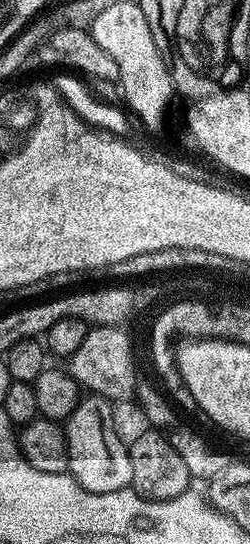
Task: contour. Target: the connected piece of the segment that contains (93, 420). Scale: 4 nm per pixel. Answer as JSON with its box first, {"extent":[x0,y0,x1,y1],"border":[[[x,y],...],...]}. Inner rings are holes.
{"extent":[64,394,132,492],"border":[[[86,394],[79,399],[72,414],[64,422],[69,475],[89,492],[115,492],[130,487],[132,462],[127,441],[122,441],[114,421],[115,405],[105,396]]]}

